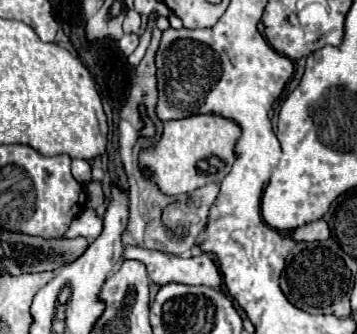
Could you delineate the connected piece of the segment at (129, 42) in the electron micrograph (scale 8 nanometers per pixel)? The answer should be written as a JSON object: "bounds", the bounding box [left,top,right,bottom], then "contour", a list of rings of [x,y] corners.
{"bounds":[119,35,139,57],"contour":[[[123,35],[121,41],[119,41],[119,49],[123,51],[125,57],[129,57],[137,49],[137,43],[139,43],[137,35]]]}

